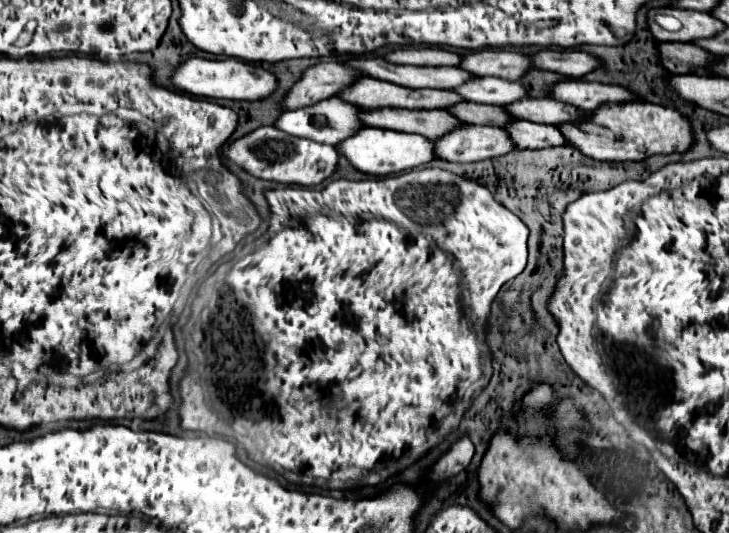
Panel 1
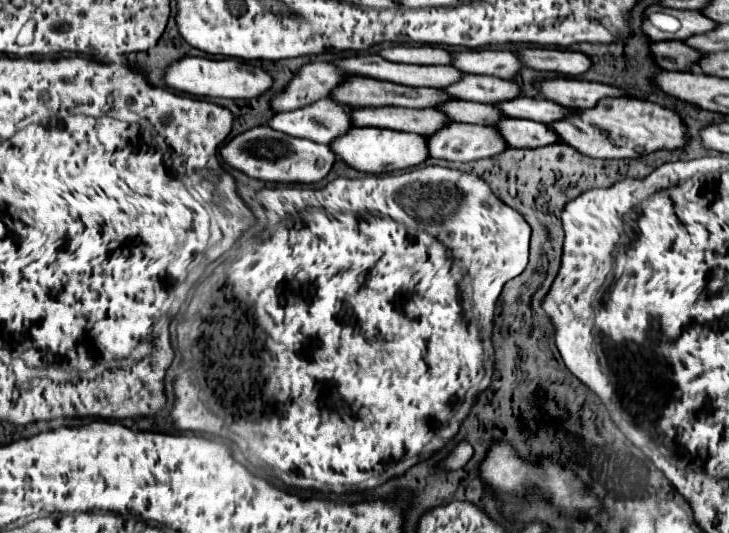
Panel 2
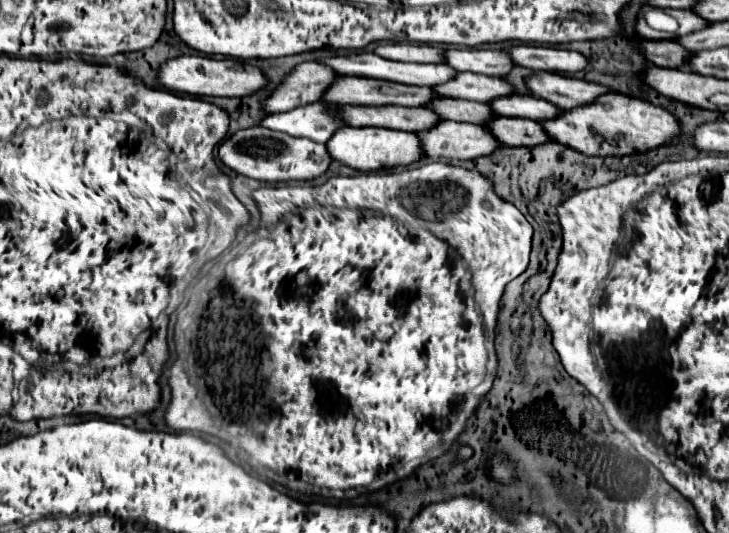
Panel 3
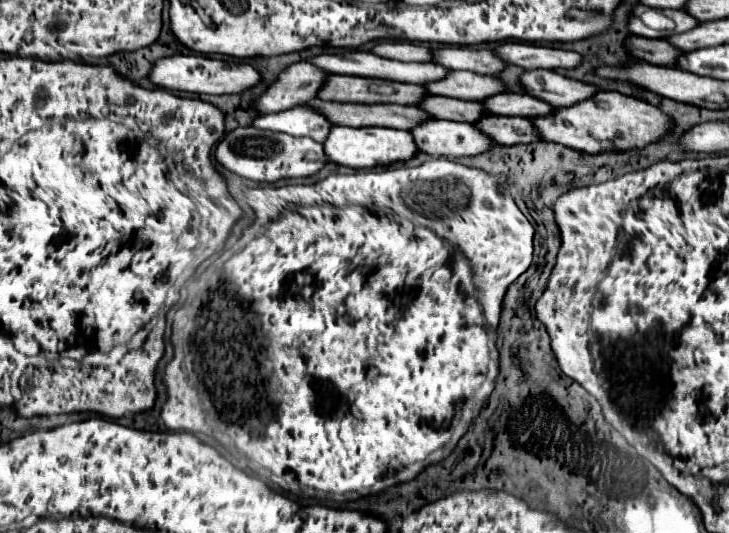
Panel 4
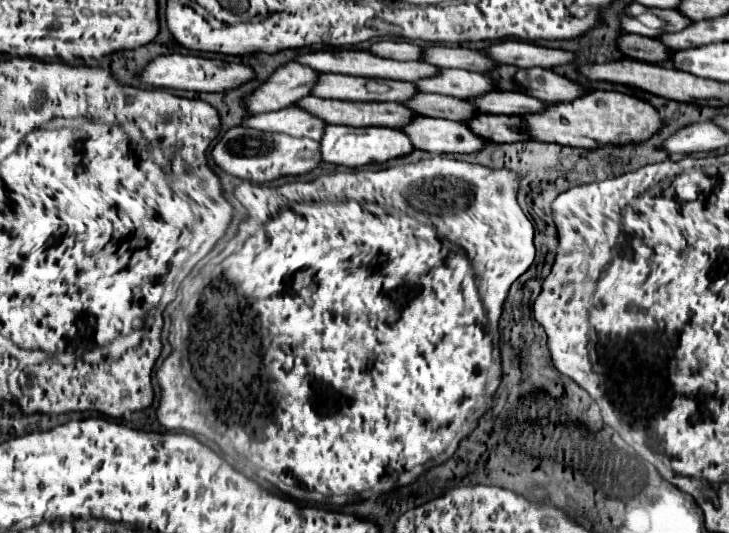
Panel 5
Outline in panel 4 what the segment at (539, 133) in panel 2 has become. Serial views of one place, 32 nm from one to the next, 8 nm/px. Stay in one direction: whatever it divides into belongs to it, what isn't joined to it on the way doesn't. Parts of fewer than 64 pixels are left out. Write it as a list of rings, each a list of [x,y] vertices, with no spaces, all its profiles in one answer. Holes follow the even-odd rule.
[[[486,116],[476,124],[484,134],[492,136],[496,144],[514,146],[514,144],[532,144],[540,142],[536,126],[528,118],[508,118],[508,116]]]

